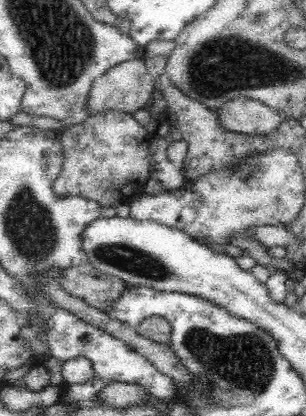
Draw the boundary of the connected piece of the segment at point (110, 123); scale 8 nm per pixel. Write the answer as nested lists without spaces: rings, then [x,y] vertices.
[[[89,115],[86,121],[70,126],[59,136],[63,165],[53,193],[58,197],[87,198],[103,207],[142,194],[151,177],[149,149],[153,139],[132,115]]]

